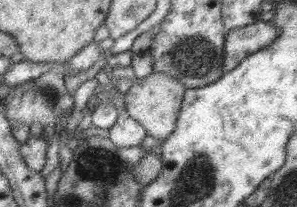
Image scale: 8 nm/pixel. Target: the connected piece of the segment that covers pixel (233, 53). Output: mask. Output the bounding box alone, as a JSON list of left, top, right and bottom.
[223,20,279,73]

